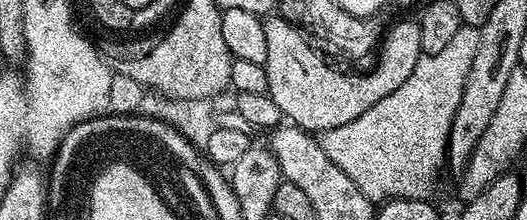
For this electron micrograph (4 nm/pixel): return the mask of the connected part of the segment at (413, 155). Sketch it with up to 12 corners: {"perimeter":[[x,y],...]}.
{"perimeter":[[461,27],[322,133],[372,202],[425,200],[477,54]]}

